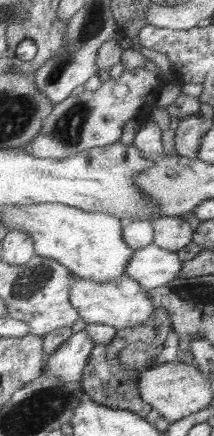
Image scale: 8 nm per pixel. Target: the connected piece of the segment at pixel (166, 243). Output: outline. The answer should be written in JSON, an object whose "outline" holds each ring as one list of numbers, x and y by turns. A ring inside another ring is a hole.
{"outline":[[160,216,153,221,154,245,172,252,180,252,194,242,194,229,186,217]]}

